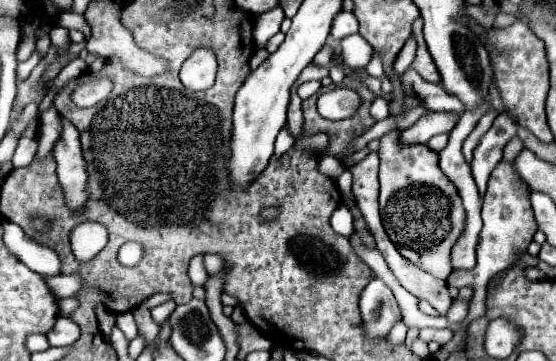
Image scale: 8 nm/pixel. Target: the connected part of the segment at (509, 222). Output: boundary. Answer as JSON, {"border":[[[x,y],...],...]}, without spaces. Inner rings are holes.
{"border":[[[501,160],[497,168],[491,172],[489,184],[487,184],[487,194],[483,198],[483,230],[479,234],[479,244],[477,244],[477,266],[473,270],[455,270],[447,284],[455,288],[463,286],[473,286],[475,294],[471,298],[471,308],[469,316],[463,320],[467,326],[471,320],[483,316],[485,312],[485,296],[487,296],[487,284],[489,280],[507,268],[511,268],[521,254],[525,254],[529,242],[533,240],[533,234],[537,232],[537,222],[531,210],[531,200],[529,200],[529,186],[525,180],[517,174],[515,166],[507,160]]]}

